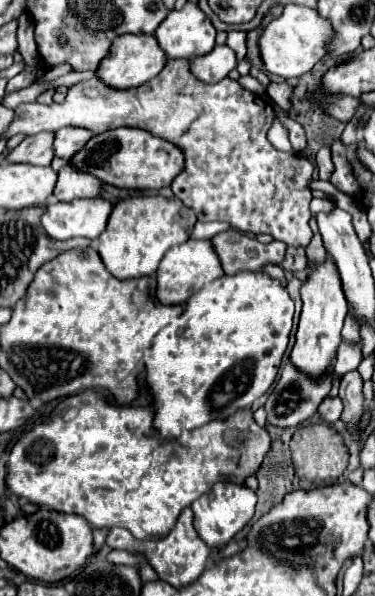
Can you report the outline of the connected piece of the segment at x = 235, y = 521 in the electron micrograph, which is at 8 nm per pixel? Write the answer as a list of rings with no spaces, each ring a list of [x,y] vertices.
[[[216,484],[208,494],[202,494],[194,504],[194,528],[198,536],[210,546],[210,548],[224,548],[254,516],[256,510],[256,494],[246,488],[244,484]]]

